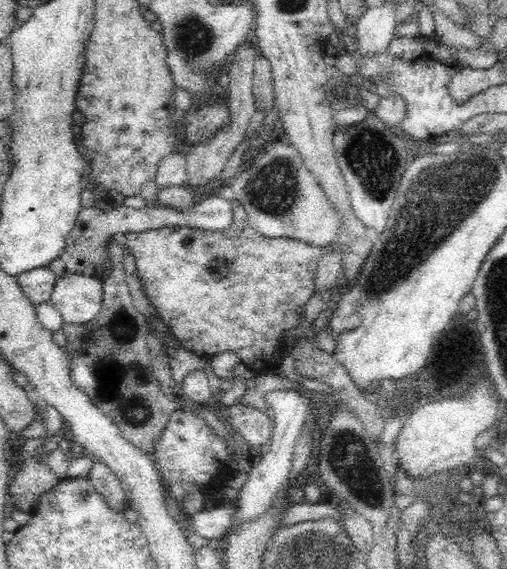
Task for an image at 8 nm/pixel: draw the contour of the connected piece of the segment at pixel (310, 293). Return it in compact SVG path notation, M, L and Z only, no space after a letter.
M235 198L232 203L232 224L226 228L226 230L206 230L206 229L194 229L187 226L167 226L159 229L145 230L141 233L135 233L128 231L122 235L118 240L122 246L126 246L130 250L130 254L134 256L136 261L136 272L143 282L143 286L146 286L145 296L147 300L151 302L154 313L161 318L163 324L174 335L174 338L178 340L180 346L197 354L200 357L210 358L212 355L230 351L238 355L239 360L244 365L255 372L255 375L274 374L278 370L277 358L281 357L281 352L286 347L284 340L282 339L282 332L284 330L290 330L298 326L305 320L304 313L299 315L296 310L304 307L306 302L310 300L315 294L315 278L317 275L317 264L322 254L330 252L332 245L310 246L310 244L299 241L293 238L270 238L260 234L255 228L252 228L249 223L245 208L241 205L241 202Z

